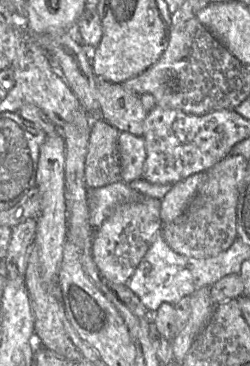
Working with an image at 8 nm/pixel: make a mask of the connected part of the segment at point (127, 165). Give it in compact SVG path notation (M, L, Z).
M121 131L119 134L119 153L121 179L126 184L142 179L143 167L147 156L143 136Z

